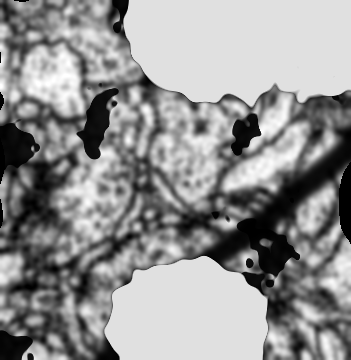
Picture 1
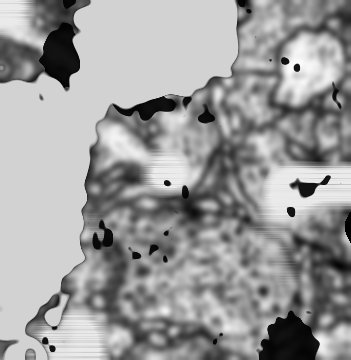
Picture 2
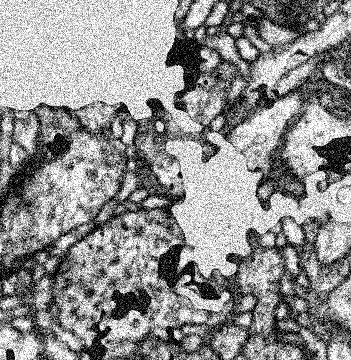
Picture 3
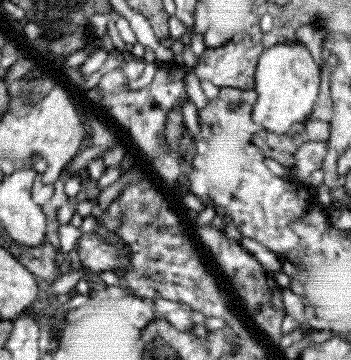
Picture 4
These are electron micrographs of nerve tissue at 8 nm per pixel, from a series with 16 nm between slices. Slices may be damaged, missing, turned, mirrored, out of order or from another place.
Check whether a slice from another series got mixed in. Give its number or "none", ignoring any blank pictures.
none

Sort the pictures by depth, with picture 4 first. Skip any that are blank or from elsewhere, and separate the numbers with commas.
4, 3, 2, 1

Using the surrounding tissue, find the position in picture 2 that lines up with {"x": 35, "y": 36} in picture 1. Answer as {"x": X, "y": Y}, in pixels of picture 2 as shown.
{"x": 331, "y": 23}

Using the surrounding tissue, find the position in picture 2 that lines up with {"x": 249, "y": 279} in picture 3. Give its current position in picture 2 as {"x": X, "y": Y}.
{"x": 95, "y": 276}

